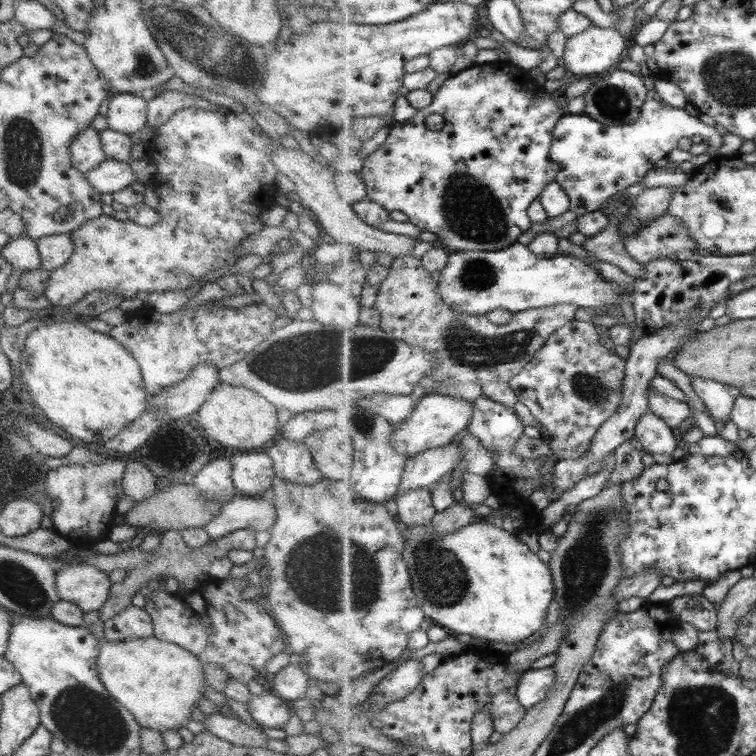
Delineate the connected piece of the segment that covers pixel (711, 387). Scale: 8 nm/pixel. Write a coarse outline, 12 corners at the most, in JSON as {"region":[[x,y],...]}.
{"region":[[692,378],[708,411],[725,424],[732,421],[738,398],[728,385]]}

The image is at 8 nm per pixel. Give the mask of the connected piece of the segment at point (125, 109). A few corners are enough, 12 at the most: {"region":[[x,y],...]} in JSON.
{"region":[[117,93],[105,104],[112,130],[138,135],[146,126],[140,94]]}

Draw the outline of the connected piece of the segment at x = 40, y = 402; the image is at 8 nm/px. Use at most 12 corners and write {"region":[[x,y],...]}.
{"region":[[82,321],[33,329],[38,410],[104,443],[148,408],[141,369]]}

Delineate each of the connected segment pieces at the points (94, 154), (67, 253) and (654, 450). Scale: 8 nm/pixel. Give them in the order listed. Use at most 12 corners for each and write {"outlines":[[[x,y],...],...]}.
{"outlines":[[[91,126],[70,145],[72,164],[86,174],[107,159]],[[71,234],[37,241],[41,269],[64,266],[75,250]],[[652,410],[638,421],[637,442],[650,454],[673,454],[679,432]]]}

